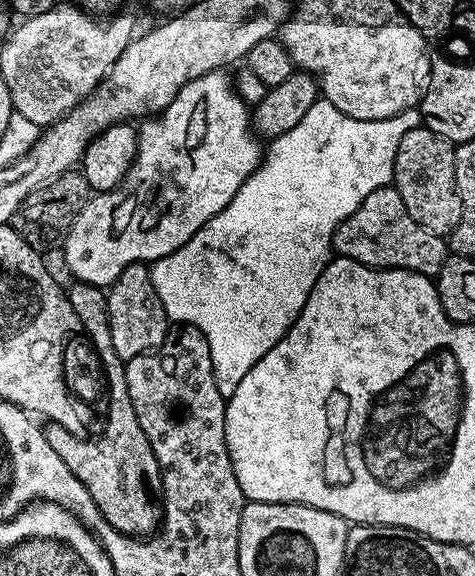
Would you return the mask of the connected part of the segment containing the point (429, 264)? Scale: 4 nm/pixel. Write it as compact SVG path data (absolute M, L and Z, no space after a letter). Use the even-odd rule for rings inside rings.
M395 186L374 190L350 218L340 223L334 230L332 250L336 256L345 256L371 268L401 268L433 278L450 255L445 237L418 226L418 222L410 218L410 210L406 210L402 194L398 194Z

